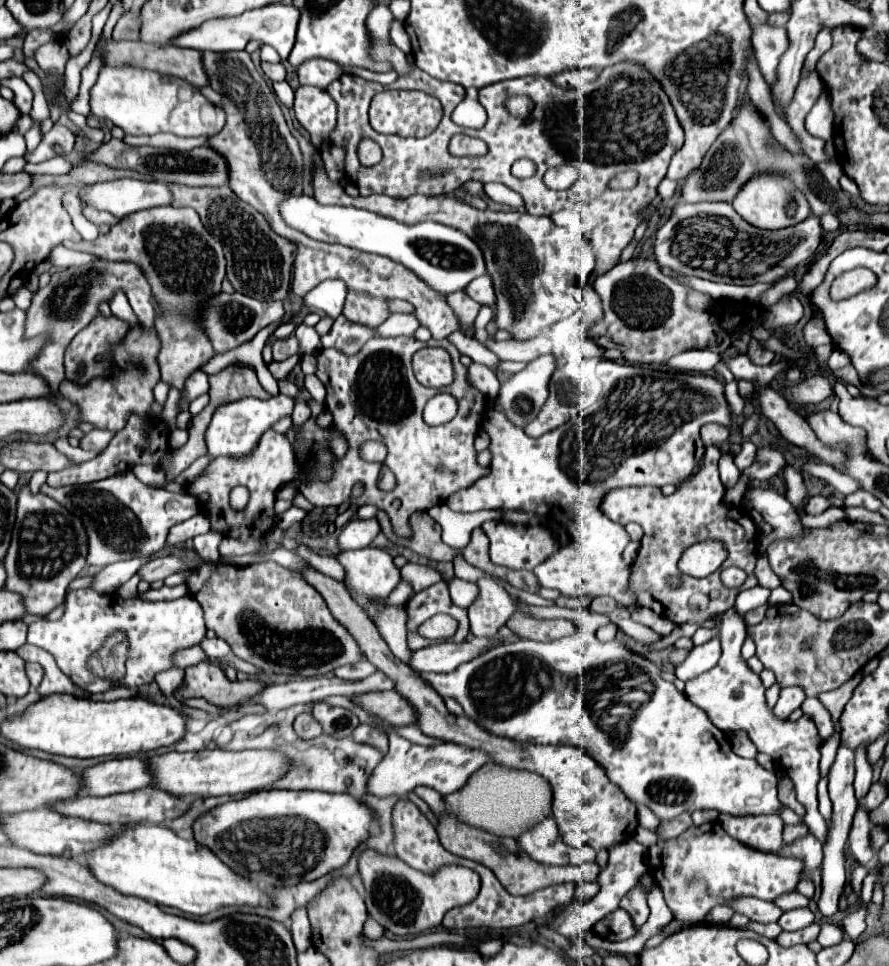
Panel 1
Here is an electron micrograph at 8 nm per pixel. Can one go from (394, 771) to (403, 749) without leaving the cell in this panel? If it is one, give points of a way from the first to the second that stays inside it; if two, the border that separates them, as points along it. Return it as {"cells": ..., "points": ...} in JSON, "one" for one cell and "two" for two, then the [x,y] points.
{"cells":"one","points":[[400,760]]}

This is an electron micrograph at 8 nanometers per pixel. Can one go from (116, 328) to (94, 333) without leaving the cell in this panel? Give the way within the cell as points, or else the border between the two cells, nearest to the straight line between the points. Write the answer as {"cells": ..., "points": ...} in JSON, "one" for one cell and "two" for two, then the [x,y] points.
{"cells":"one","points":[[92,329]]}

